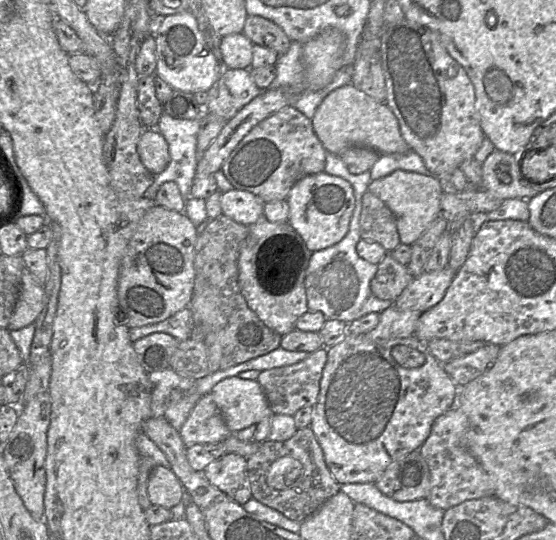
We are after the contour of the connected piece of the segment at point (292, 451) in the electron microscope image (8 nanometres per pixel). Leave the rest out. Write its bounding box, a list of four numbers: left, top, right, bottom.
[247,427,341,523]

